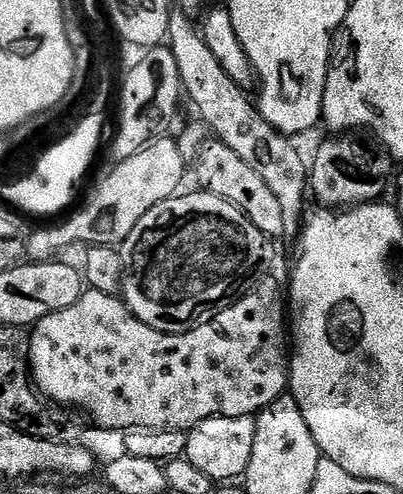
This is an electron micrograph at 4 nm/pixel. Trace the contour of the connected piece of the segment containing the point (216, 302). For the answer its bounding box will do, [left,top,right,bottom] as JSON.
[119,190,274,334]

